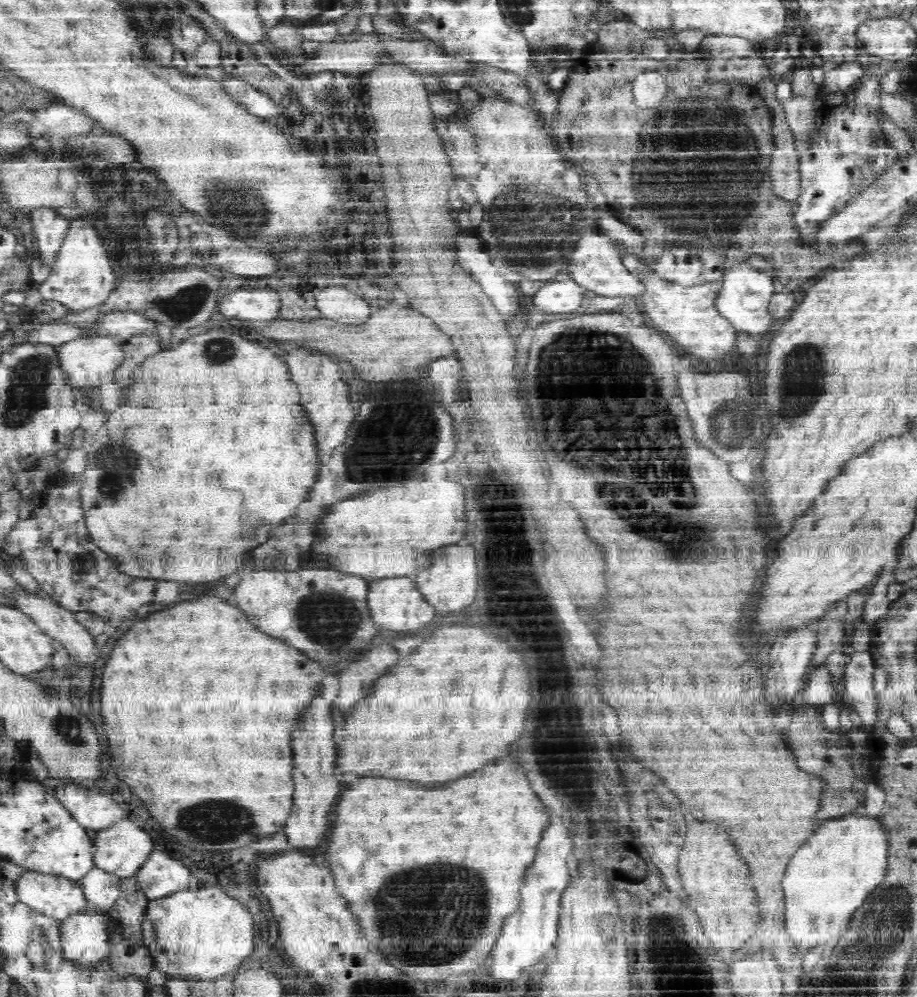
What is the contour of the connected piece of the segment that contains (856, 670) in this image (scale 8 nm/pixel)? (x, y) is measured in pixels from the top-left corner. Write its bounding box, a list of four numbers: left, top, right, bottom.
[844,649,878,728]

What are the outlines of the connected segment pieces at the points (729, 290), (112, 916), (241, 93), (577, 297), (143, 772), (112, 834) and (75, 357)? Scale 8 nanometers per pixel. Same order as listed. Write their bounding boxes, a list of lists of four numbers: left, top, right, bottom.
[[716,266,775,340],[104,905,155,981],[226,76,284,118],[534,278,586,312],[102,596,333,850],[95,818,154,878],[58,334,125,390]]

